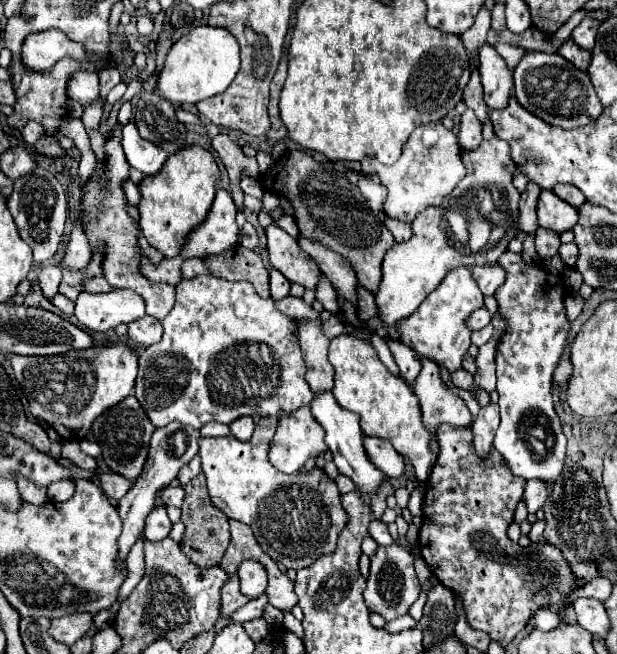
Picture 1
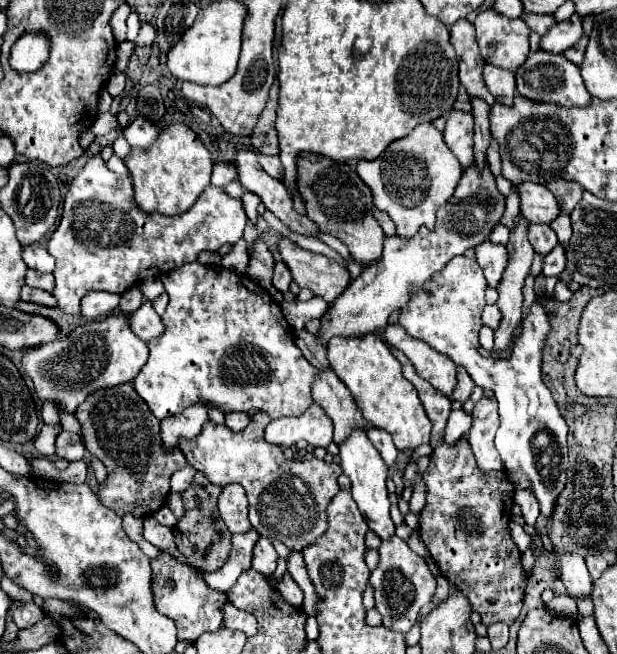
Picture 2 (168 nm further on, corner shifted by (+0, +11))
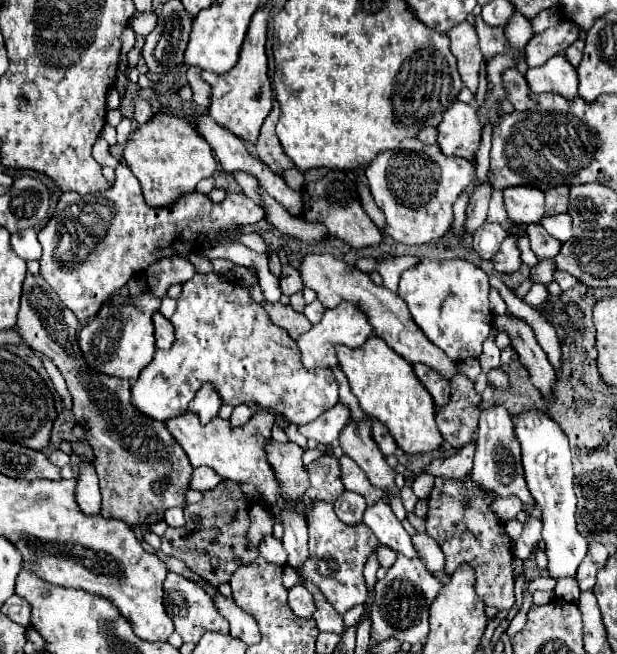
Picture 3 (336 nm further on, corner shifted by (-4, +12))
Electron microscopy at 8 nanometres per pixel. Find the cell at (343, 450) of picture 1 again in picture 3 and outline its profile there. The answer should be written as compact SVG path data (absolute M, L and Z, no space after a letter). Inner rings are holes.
M380 498L372 506L368 506L364 510L364 524L368 524L368 528L372 528L372 532L380 540L380 544L390 546L392 550L396 550L404 556L418 556L410 542L410 536L402 528L402 522L394 516L388 500Z

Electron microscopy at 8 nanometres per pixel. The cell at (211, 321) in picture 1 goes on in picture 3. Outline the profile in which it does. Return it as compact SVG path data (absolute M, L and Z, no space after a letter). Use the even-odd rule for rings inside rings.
M214 272L196 274L192 280L182 284L178 308L170 322L176 334L172 348L168 352L156 350L154 360L140 372L136 384L132 386L134 406L154 420L182 416L188 408L188 402L206 382L212 384L222 402L232 408L254 402L260 408L268 408L276 414L290 418L292 424L308 424L338 402L338 384L332 372L328 368L306 370L304 364L300 364L300 352L296 342L288 336L284 328L276 326L270 320L266 308L250 296L250 290L246 286L238 282L226 282Z

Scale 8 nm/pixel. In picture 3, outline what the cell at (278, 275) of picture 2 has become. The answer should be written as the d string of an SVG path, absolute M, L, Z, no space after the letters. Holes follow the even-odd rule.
M284 264L282 266L282 276L280 276L280 288L282 288L282 294L286 296L292 296L294 292L302 290L302 278L298 274L298 270L290 264Z

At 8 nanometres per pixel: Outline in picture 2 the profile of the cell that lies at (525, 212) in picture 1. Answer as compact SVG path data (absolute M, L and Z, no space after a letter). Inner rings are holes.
M524 217L518 219L518 227L510 233L510 241L506 249L510 253L510 263L498 285L500 299L496 303L504 319L500 323L500 329L494 335L494 351L502 351L508 347L512 331L520 323L520 315L522 315L522 285L534 257L534 249L528 241L528 221Z

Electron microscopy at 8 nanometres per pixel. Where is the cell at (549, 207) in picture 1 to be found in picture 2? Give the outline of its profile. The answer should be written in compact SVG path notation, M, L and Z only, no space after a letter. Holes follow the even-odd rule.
M540 183L518 185L520 211L528 223L550 223L560 215L560 207L554 195Z

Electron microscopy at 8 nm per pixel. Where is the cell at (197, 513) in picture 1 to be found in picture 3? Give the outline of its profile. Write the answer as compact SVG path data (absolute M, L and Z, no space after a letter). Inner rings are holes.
M222 480L216 488L202 492L202 500L198 504L184 508L184 518L186 524L182 528L168 528L164 532L162 552L182 560L206 582L214 586L228 582L238 566L250 564L258 558L258 548L252 548L248 540L244 540L250 520L248 508L244 508L244 496L240 496L240 484Z

